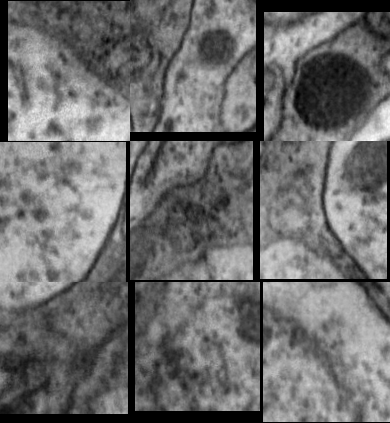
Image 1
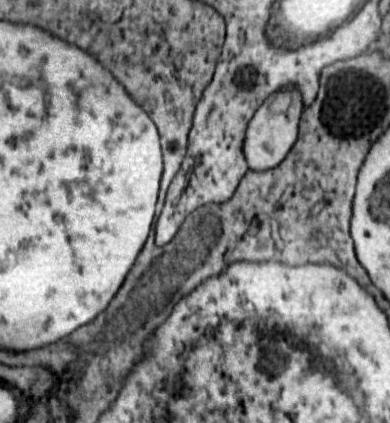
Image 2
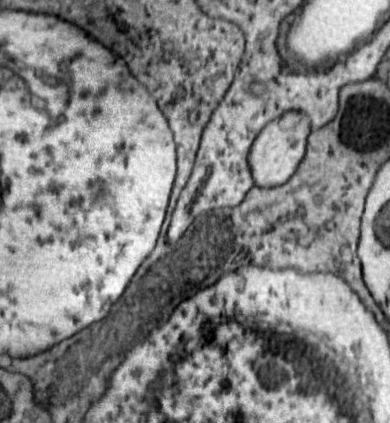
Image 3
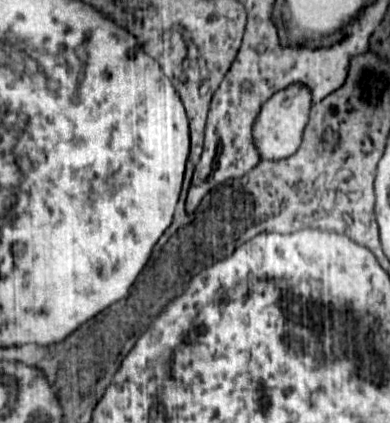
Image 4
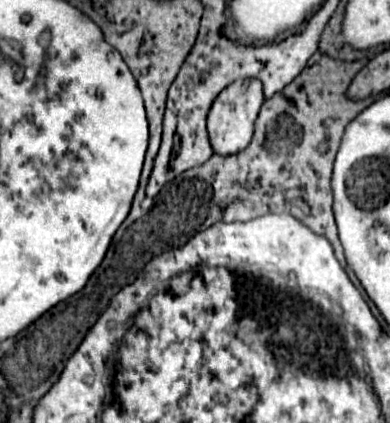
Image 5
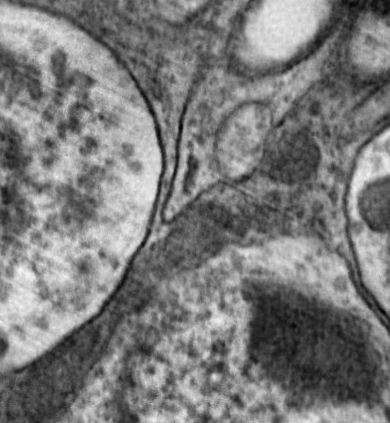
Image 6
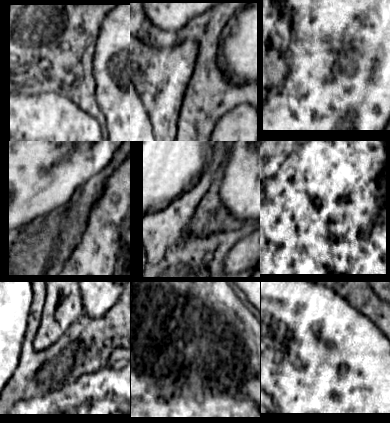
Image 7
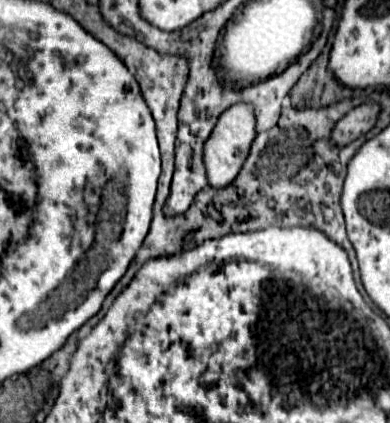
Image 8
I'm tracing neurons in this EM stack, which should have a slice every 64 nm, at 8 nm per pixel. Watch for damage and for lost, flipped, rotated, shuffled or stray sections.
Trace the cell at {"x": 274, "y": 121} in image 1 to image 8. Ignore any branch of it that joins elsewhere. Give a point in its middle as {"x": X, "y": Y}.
{"x": 228, "y": 145}

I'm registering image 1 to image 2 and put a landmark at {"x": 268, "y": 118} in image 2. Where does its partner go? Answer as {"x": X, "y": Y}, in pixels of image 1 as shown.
{"x": 237, "y": 84}

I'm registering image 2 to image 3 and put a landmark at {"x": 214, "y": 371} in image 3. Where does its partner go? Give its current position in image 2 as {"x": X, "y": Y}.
{"x": 214, "y": 361}

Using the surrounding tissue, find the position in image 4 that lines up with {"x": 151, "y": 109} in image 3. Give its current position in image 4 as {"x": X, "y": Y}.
{"x": 160, "y": 86}

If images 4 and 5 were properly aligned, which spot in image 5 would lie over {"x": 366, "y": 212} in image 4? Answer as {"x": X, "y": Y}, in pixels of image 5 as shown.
{"x": 325, "y": 205}

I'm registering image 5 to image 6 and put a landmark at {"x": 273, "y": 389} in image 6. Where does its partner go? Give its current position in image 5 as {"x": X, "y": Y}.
{"x": 254, "y": 366}

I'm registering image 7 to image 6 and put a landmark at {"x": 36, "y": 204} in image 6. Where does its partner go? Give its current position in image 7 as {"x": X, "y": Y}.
{"x": 298, "y": 52}

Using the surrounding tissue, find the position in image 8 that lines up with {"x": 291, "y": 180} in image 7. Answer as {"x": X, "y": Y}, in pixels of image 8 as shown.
{"x": 166, "y": 329}

